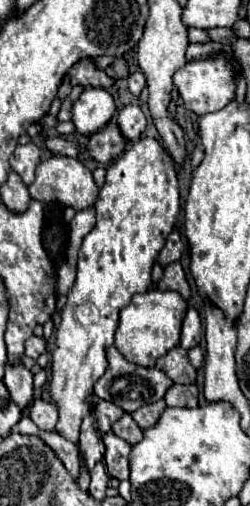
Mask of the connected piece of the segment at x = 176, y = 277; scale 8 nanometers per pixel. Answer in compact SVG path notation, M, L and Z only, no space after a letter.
M173 262L169 264L165 270L163 270L163 278L161 282L157 284L159 290L175 290L179 292L183 298L189 298L191 296L191 288L189 288L189 282L187 282L187 276L181 268L179 262Z

